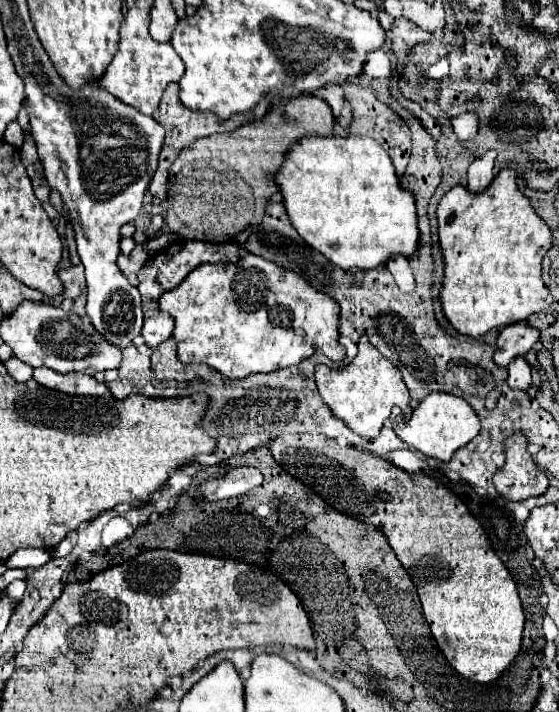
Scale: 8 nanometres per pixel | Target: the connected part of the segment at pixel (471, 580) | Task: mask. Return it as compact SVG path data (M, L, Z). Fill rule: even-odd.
M318 433L280 435L270 443L270 451L284 471L322 495L328 505L382 529L398 561L416 579L432 637L464 679L492 683L504 673L520 653L522 603L514 579L458 495L424 473L406 473L382 457L340 447Z

